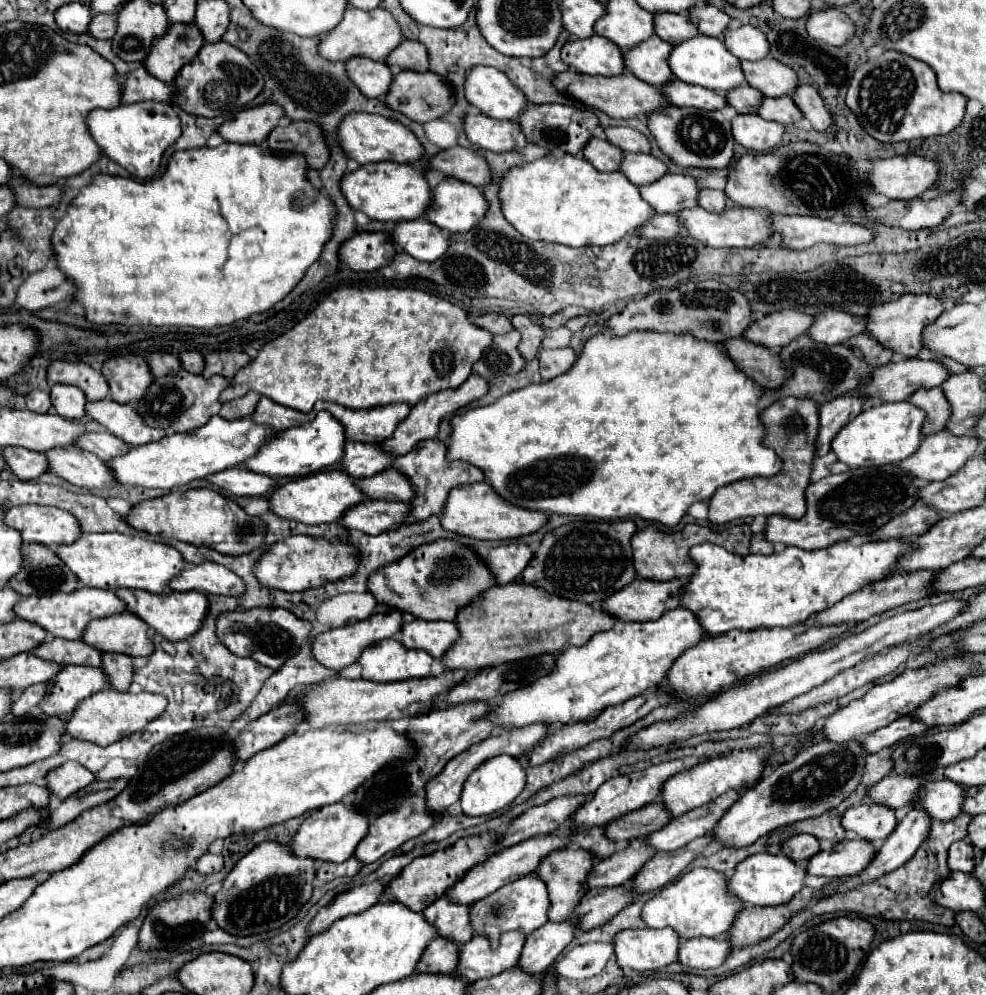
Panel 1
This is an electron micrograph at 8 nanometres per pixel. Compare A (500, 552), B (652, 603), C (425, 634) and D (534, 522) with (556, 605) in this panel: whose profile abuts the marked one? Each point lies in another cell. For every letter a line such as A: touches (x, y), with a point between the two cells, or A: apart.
A: touches (505, 584)
B: touches (610, 613)
C: touches (453, 641)
D: apart

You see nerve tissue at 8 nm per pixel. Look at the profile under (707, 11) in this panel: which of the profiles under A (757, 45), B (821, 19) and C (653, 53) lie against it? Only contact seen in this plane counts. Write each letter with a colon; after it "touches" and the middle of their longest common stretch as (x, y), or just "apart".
A: touches (724, 31)
B: apart
C: apart

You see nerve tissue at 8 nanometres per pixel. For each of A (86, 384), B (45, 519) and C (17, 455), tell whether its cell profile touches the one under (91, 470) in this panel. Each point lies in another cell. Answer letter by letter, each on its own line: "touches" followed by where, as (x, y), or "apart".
A: apart
B: apart
C: touches (47, 461)

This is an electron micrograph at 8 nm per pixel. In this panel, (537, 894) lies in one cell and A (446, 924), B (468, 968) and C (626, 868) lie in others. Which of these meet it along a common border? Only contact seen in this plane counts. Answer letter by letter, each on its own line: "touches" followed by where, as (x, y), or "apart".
A: touches (468, 921)
B: touches (500, 938)
C: apart

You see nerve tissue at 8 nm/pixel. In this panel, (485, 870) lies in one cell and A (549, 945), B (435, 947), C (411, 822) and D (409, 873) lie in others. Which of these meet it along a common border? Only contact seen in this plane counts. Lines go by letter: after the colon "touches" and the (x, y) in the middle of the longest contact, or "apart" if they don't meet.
A: apart
B: apart
C: apart
D: touches (468, 870)

